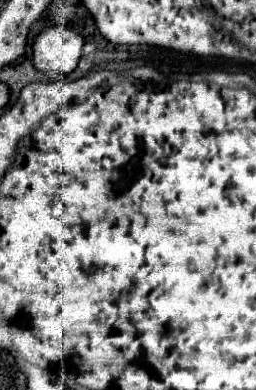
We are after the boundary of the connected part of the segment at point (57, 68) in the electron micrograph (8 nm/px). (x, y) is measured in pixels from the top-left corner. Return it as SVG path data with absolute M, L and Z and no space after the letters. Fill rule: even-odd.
M50 26L34 40L32 62L40 72L70 74L78 66L82 44L82 36L72 28Z

